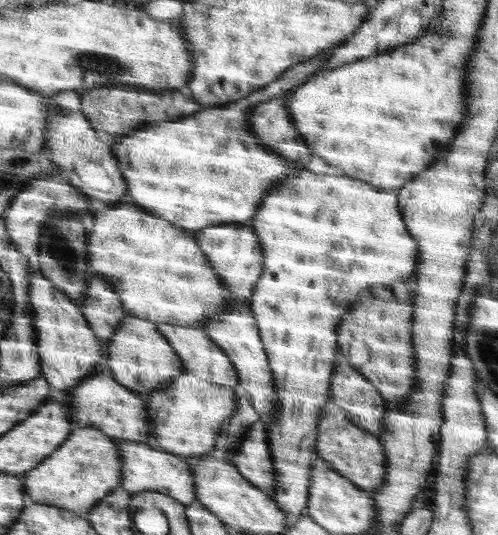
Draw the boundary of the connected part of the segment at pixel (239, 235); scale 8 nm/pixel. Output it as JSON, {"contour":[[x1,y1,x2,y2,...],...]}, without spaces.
{"contour":[[249,224,212,225,197,231,197,241,207,253,207,259,211,261,213,269,223,277,233,295,236,295,236,300,249,305,255,284,263,272,262,248,254,230]]}

